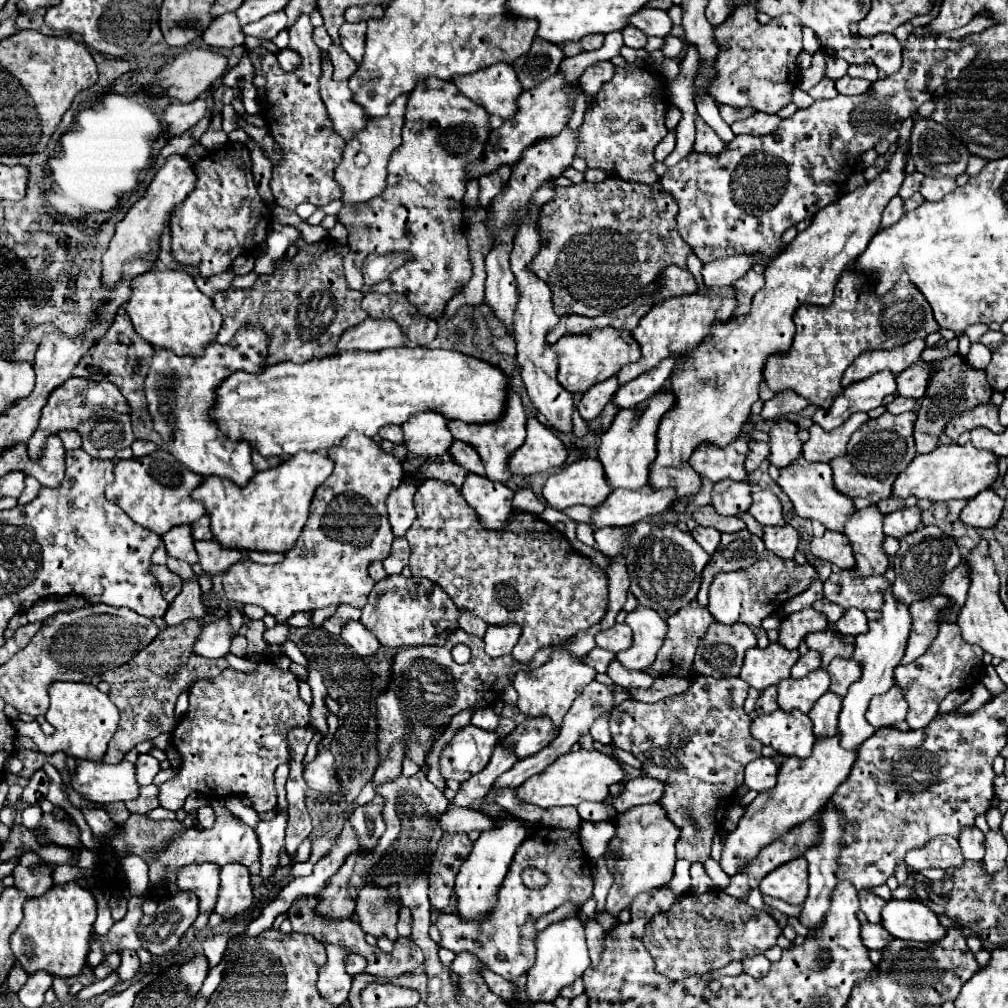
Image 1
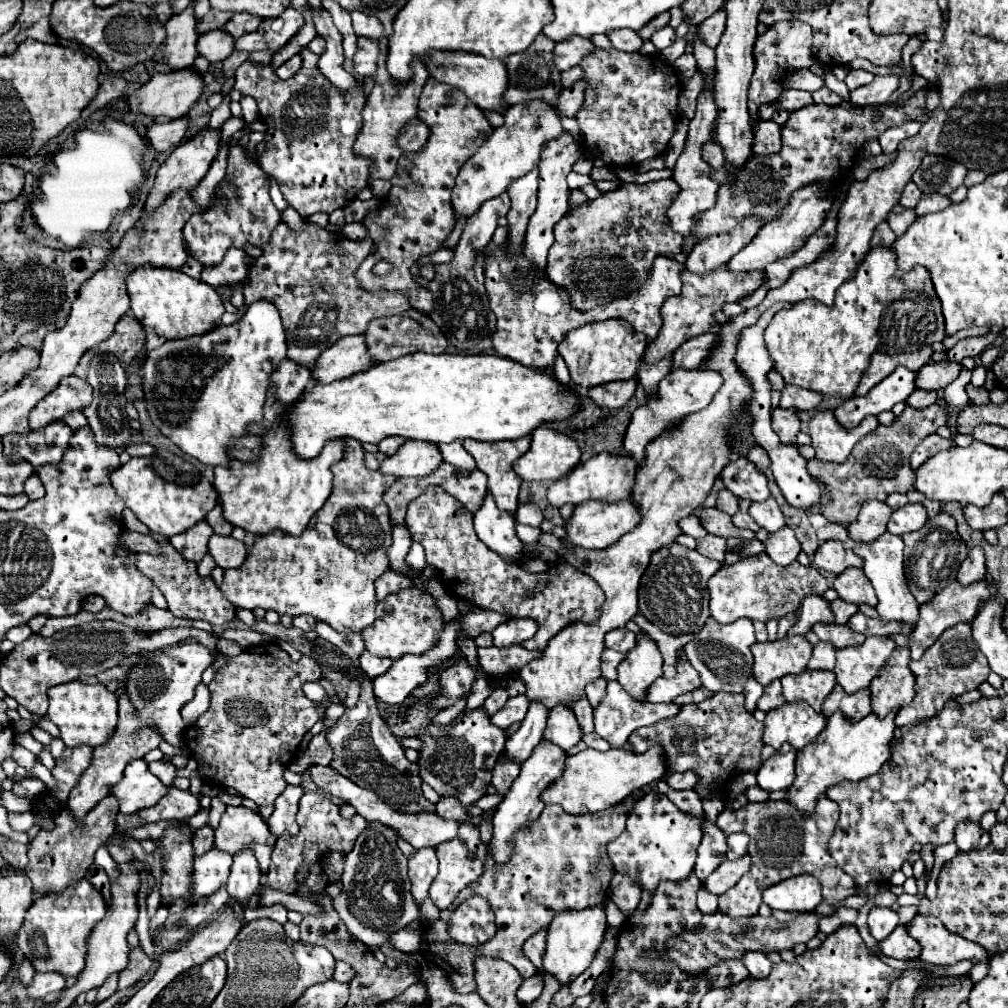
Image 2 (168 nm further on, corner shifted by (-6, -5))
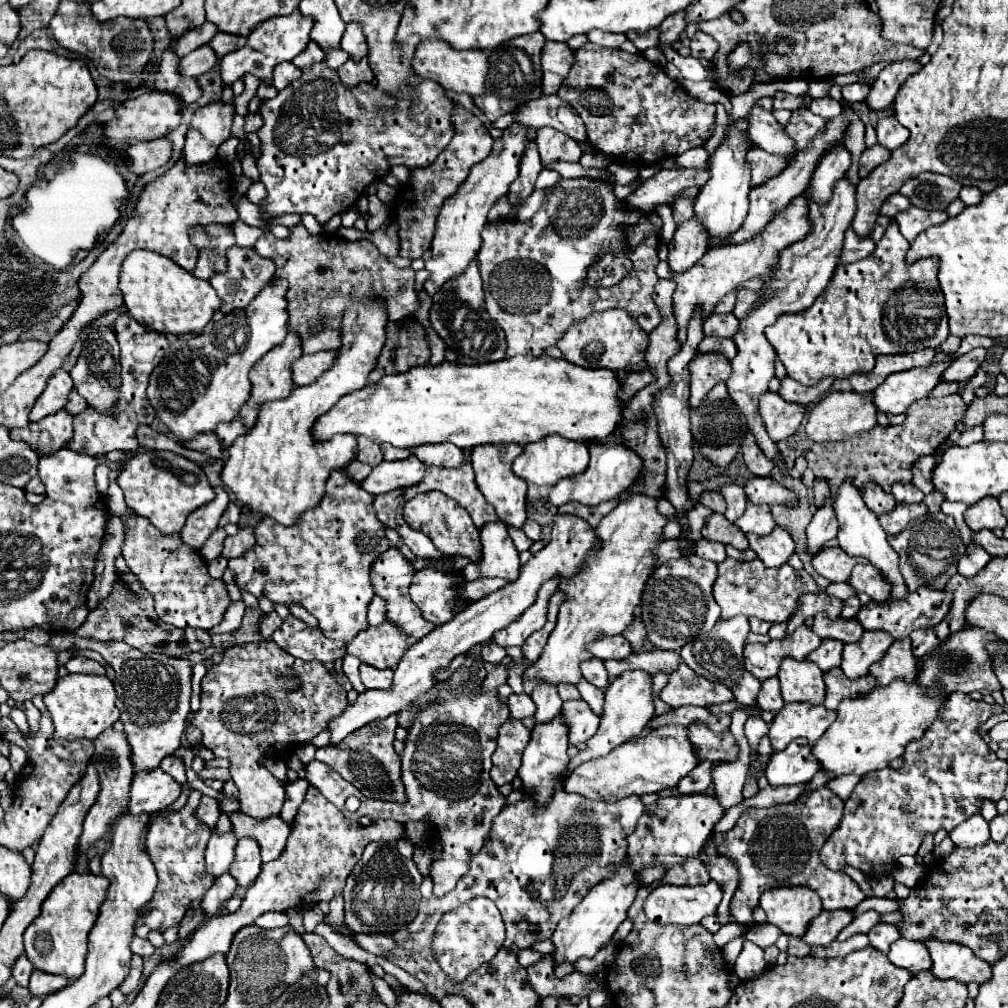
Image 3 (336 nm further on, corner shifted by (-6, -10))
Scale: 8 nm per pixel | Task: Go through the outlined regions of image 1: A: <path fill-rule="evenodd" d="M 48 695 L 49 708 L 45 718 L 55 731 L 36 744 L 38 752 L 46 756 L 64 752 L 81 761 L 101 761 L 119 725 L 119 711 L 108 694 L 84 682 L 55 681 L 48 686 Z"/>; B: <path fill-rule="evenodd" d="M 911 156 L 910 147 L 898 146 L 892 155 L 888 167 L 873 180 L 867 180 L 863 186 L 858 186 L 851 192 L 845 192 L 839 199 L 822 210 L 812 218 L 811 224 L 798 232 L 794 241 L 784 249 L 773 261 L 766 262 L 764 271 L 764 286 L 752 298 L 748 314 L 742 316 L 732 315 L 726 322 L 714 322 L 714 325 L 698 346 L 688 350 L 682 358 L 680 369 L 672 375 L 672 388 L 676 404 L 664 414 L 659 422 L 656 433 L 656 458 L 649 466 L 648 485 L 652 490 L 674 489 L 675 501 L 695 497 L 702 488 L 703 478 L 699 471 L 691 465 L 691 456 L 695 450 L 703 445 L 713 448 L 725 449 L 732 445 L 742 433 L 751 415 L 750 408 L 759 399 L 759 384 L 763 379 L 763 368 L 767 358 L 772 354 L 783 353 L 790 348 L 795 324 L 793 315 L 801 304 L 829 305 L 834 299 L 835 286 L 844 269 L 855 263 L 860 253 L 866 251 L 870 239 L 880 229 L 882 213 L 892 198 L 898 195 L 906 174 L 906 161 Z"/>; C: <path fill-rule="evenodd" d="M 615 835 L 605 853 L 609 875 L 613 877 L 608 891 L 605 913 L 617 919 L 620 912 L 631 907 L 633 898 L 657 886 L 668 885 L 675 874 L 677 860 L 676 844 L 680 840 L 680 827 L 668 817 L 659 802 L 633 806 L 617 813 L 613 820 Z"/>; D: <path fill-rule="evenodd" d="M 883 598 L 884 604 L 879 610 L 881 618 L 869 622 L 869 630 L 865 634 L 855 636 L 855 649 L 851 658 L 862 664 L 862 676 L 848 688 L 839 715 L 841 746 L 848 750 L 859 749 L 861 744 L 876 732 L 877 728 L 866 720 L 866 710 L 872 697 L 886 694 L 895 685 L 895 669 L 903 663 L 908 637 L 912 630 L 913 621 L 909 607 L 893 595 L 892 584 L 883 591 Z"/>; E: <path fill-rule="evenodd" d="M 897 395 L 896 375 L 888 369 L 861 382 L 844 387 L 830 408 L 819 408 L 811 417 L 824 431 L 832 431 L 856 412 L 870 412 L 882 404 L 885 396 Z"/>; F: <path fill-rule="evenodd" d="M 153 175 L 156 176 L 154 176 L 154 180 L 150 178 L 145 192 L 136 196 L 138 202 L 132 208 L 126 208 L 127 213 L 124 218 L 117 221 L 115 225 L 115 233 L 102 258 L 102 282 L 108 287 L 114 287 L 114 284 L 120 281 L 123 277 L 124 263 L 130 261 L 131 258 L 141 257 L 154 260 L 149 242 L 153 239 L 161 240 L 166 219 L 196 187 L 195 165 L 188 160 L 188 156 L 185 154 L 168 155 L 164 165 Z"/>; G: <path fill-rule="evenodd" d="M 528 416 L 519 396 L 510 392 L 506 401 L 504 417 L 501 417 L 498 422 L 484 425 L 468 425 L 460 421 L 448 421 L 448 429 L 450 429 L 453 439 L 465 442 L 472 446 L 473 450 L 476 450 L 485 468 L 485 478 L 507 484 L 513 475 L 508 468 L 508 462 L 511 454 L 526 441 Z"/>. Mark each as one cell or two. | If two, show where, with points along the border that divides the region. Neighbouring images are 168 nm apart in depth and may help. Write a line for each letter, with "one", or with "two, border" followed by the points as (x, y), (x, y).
A: one
B: one
C: one
D: one
E: one
F: one
G: one

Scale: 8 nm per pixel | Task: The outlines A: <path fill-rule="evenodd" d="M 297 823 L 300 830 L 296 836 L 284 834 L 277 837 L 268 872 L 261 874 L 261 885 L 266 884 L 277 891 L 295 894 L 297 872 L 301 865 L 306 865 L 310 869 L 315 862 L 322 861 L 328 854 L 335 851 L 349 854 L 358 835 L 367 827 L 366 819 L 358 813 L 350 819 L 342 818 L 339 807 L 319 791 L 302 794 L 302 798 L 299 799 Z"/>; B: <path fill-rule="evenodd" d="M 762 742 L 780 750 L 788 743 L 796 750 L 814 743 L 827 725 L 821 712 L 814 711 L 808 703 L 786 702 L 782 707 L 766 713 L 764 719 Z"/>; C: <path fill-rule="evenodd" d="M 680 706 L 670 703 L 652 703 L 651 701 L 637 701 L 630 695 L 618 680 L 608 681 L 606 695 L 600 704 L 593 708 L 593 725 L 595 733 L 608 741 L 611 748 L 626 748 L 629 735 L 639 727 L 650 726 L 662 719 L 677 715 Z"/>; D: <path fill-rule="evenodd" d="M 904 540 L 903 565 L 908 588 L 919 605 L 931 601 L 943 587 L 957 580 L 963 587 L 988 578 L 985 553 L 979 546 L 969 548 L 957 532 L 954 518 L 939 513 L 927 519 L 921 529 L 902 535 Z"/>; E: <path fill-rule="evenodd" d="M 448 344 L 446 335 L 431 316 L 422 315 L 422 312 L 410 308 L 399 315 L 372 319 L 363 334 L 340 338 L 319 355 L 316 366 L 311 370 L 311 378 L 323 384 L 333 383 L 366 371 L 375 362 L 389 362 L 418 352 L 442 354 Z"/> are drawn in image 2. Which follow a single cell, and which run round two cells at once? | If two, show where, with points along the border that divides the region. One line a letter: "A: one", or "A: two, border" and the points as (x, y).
A: one
B: one
C: one
D: two, border (969, 548), (966, 556), (959, 564), (955, 575), (956, 579)
E: two, border (363, 334), (366, 350), (375, 361)

